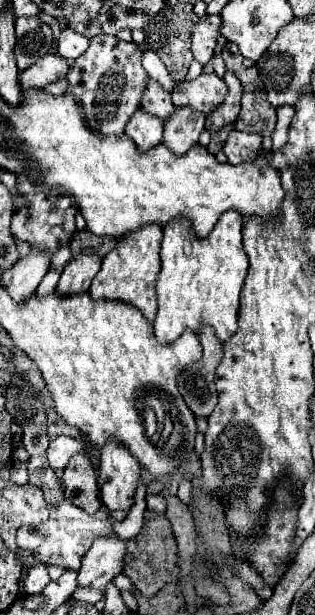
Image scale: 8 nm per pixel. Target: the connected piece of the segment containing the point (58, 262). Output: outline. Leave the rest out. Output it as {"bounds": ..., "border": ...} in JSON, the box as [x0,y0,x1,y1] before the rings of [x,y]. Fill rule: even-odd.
{"bounds":[51,246,71,270],"border":[[[63,246],[63,248],[59,248],[59,250],[51,256],[51,268],[55,268],[55,270],[63,270],[63,268],[67,266],[69,260],[71,260],[69,246]]]}

